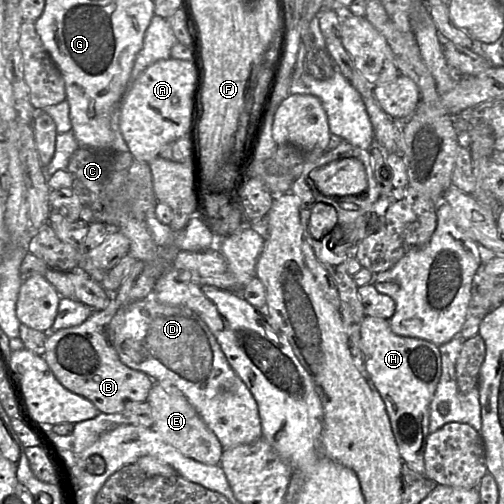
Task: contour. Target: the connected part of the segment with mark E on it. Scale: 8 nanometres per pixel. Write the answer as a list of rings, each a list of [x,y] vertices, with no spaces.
[[[154,382],[147,401],[152,415],[153,427],[161,438],[184,456],[206,465],[219,465],[224,448],[217,436],[205,424],[184,394],[175,386],[162,387]]]

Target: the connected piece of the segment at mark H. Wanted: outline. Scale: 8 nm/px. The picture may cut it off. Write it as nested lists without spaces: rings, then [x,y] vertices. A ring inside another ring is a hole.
[[[366,316],[362,322],[360,346],[365,370],[385,404],[401,459],[412,470],[424,475],[430,404],[442,374],[439,347],[419,338],[396,335],[388,320],[373,316]]]

